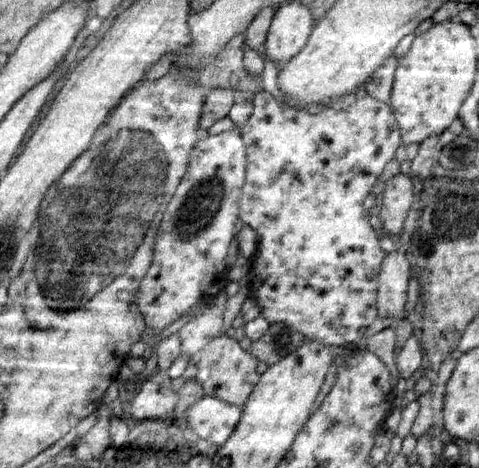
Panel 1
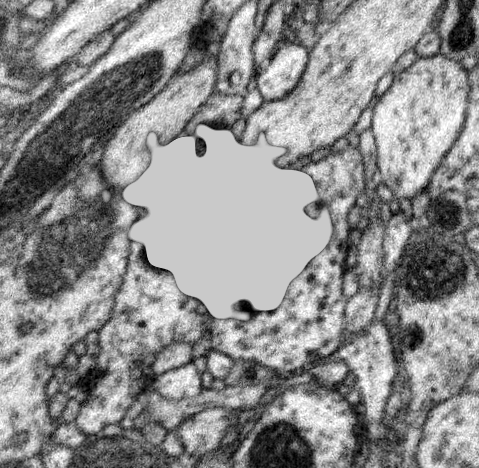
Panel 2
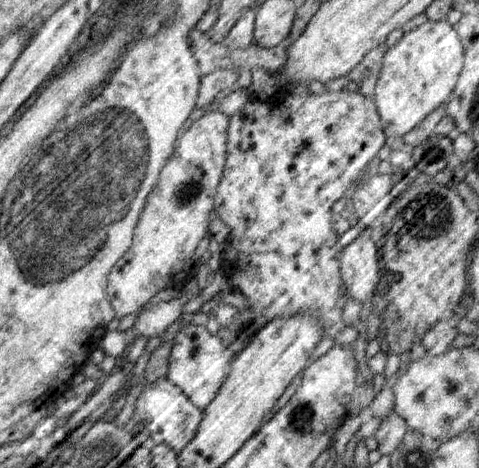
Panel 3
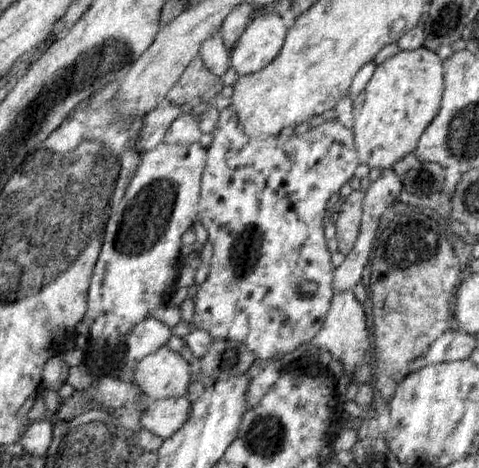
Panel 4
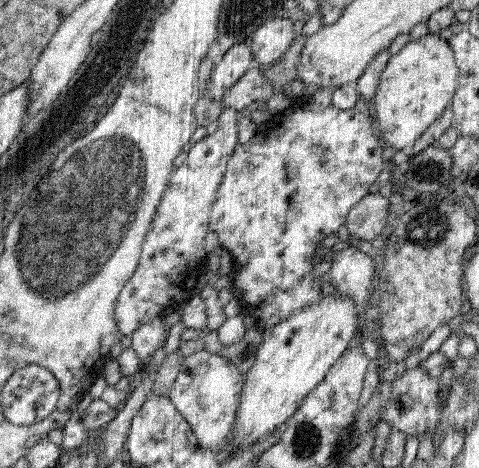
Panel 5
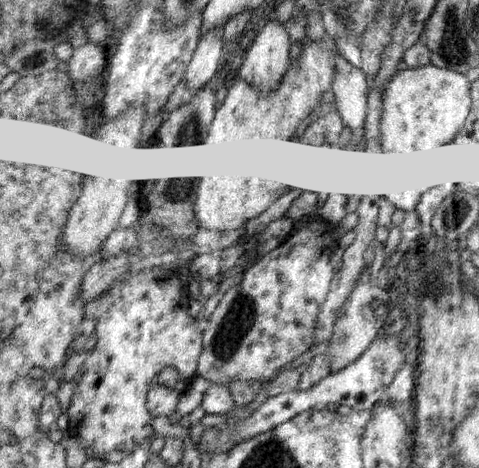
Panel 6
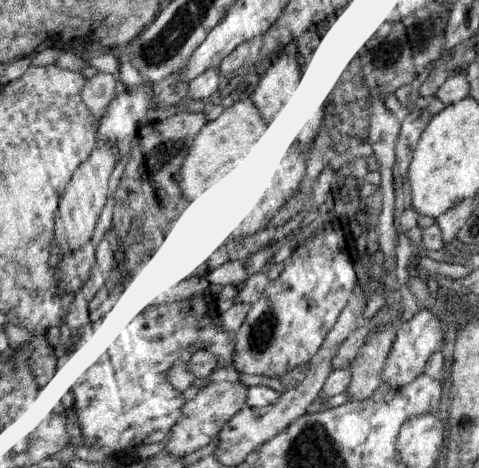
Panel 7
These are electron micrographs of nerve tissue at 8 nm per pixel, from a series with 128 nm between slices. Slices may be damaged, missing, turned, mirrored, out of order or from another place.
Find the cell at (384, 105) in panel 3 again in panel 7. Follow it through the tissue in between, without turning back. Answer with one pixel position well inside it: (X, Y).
(452, 163)

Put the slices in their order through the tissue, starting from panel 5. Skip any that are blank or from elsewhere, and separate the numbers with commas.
5, 3, 1, 4, 2, 6, 7

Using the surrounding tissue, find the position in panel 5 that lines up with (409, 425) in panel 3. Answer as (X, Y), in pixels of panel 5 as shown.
(414, 447)

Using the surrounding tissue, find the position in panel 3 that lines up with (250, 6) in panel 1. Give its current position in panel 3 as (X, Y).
(238, 0)

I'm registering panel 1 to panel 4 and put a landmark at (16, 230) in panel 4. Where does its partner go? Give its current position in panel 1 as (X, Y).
(62, 242)

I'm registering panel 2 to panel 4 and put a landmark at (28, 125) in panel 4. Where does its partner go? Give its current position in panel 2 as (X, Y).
(53, 153)

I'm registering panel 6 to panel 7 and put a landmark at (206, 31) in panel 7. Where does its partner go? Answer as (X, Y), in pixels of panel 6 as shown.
(196, 16)

